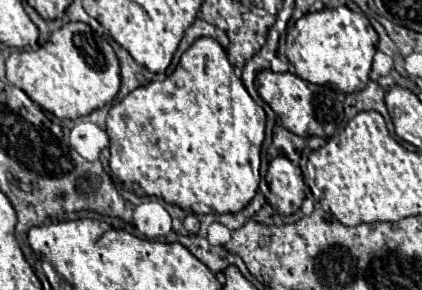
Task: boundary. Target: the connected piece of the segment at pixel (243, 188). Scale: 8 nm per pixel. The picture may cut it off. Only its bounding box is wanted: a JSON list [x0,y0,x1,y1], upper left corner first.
[106,36,266,214]

